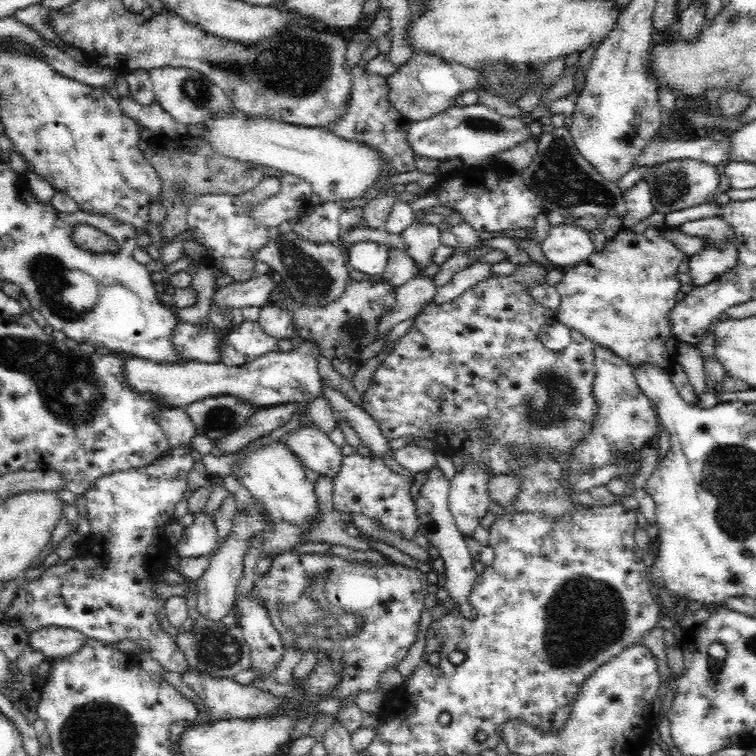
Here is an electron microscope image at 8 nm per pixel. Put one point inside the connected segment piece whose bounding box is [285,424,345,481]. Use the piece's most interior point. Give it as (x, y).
(316, 451)

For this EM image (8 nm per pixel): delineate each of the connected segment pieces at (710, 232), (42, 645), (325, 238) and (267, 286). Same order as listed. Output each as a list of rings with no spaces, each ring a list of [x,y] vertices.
[[[723,218],[691,220],[679,228],[684,234],[707,242],[689,258],[689,273],[696,287],[713,284],[715,278],[731,269],[737,261],[737,240],[734,229]]]
[[[46,627],[28,635],[28,644],[42,650],[44,656],[70,657],[76,654],[88,637],[76,629]]]
[[[321,202],[296,221],[298,235],[315,243],[340,243],[340,216],[346,208],[337,202]]]
[[[271,273],[262,274],[244,282],[220,287],[214,293],[212,304],[238,309],[245,306],[261,307],[271,302],[270,298],[274,294],[274,290],[276,290],[276,284]]]

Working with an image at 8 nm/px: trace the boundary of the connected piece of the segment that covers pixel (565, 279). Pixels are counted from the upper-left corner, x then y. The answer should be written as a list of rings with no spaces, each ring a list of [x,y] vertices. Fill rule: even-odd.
[[[648,228],[644,236],[620,230],[604,252],[593,252],[576,268],[562,270],[562,278],[555,284],[561,300],[556,319],[595,345],[607,347],[633,368],[652,364],[670,371],[679,341],[672,332],[668,312],[678,302],[676,294],[682,286],[678,270],[685,256],[660,230],[656,234]]]

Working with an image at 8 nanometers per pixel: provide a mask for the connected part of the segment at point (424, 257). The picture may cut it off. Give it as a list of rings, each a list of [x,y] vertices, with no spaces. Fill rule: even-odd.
[[[415,220],[414,224],[406,227],[401,234],[409,246],[406,253],[416,263],[417,268],[428,266],[434,258],[435,248],[441,245],[442,231],[438,225]]]

